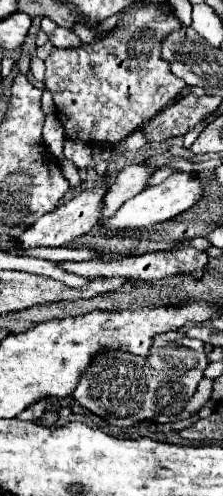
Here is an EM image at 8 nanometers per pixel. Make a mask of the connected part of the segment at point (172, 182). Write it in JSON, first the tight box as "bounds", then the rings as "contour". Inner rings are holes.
{"bounds":[102,173,204,231],"contour":[[[172,173],[168,179],[164,179],[160,185],[148,187],[142,193],[138,193],[136,197],[128,199],[114,217],[106,219],[102,223],[104,229],[112,229],[112,231],[122,231],[122,229],[134,229],[134,227],[148,227],[148,225],[156,225],[162,223],[166,219],[172,219],[184,211],[188,211],[190,207],[194,207],[204,195],[204,185],[202,181],[194,175],[194,173]]]}

